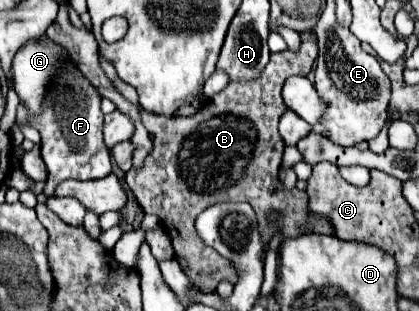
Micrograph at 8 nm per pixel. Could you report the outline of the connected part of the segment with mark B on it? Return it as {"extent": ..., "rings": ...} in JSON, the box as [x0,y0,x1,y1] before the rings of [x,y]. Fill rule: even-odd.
{"extent":[99,32,317,294],"rings":[[[301,32],[299,50],[283,50],[271,54],[269,64],[255,82],[231,82],[213,98],[209,98],[193,116],[169,118],[155,116],[141,108],[137,102],[137,92],[117,78],[111,62],[99,58],[99,64],[111,84],[125,96],[131,104],[141,110],[141,122],[149,134],[153,134],[153,150],[145,160],[141,170],[131,168],[125,182],[132,191],[145,214],[155,214],[171,232],[171,242],[177,260],[183,264],[185,276],[197,286],[197,290],[211,294],[221,280],[235,282],[235,270],[219,256],[211,246],[207,246],[197,230],[195,216],[217,204],[217,202],[249,202],[257,214],[259,230],[265,244],[275,230],[283,230],[287,236],[299,236],[297,224],[311,218],[308,209],[308,196],[296,187],[286,190],[281,186],[277,172],[281,164],[281,154],[285,142],[277,130],[279,118],[287,112],[281,98],[281,88],[289,76],[309,74],[313,62],[317,60],[317,44],[313,32]],[[271,214],[281,218],[271,220]]]}

